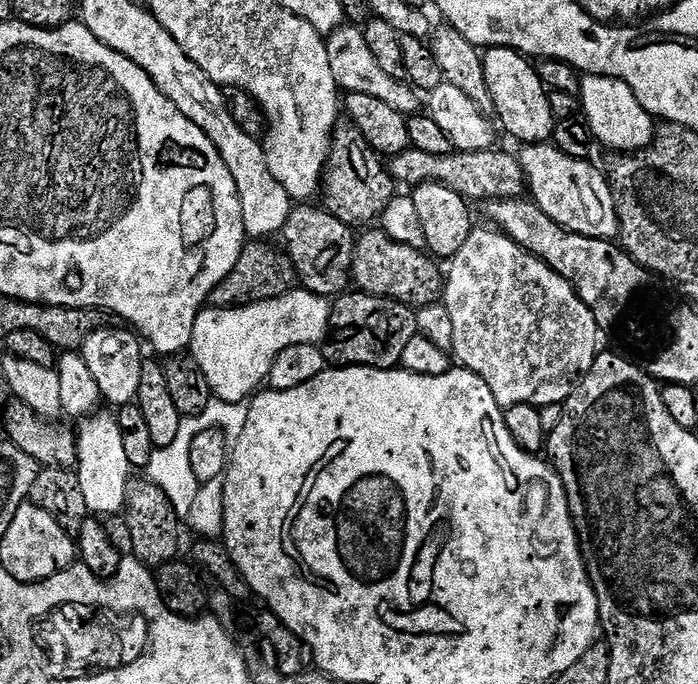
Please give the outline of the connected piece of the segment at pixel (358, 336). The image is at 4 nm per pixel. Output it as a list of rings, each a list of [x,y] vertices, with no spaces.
[[[349,291],[332,304],[328,333],[322,347],[325,361],[332,366],[354,368],[395,368],[401,363],[403,350],[418,333],[417,313],[411,307],[388,296]]]

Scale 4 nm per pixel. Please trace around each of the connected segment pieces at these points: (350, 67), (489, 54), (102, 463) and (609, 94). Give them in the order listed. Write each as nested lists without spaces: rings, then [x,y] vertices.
[[[341,26],[327,37],[326,43],[330,54],[330,70],[334,70],[337,89],[345,93],[371,94],[381,102],[386,102],[386,106],[394,106],[394,110],[405,114],[421,111],[421,93],[407,79],[390,78],[390,74],[386,74],[386,70],[374,62],[374,54],[370,54],[370,46],[366,46],[366,38],[359,27]]]
[[[489,48],[483,53],[486,86],[489,88],[490,96],[496,107],[495,117],[500,118],[499,127],[509,132],[520,144],[537,145],[551,141],[556,131],[556,117],[552,114],[552,107],[548,101],[549,89],[545,88],[540,76],[536,73],[536,64],[521,52],[515,52],[512,48]]]
[[[102,411],[83,419],[76,434],[76,473],[89,513],[96,516],[121,513],[125,509],[132,478],[132,467],[123,447],[119,419],[113,413]]]
[[[585,75],[580,82],[578,100],[582,105],[583,119],[587,120],[605,149],[613,148],[616,154],[627,154],[638,152],[652,143],[654,117],[641,106],[634,90],[630,90],[626,82],[609,76]]]

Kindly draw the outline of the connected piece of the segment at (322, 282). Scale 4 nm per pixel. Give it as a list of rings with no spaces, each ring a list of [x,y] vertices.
[[[310,204],[293,207],[280,238],[286,244],[284,250],[295,264],[303,289],[319,296],[334,298],[349,289],[352,280],[352,255],[356,252],[357,237],[351,225],[335,218],[327,209],[306,205]]]

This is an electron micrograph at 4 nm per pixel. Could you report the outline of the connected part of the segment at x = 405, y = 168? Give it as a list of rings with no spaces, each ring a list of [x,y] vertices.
[[[412,147],[400,155],[391,157],[388,169],[392,179],[399,185],[415,188],[423,183],[436,182],[444,187],[456,191],[468,202],[484,200],[495,202],[497,200],[518,200],[525,195],[526,179],[523,166],[515,155],[508,152],[457,152],[453,151],[447,156],[436,156],[422,152]]]

